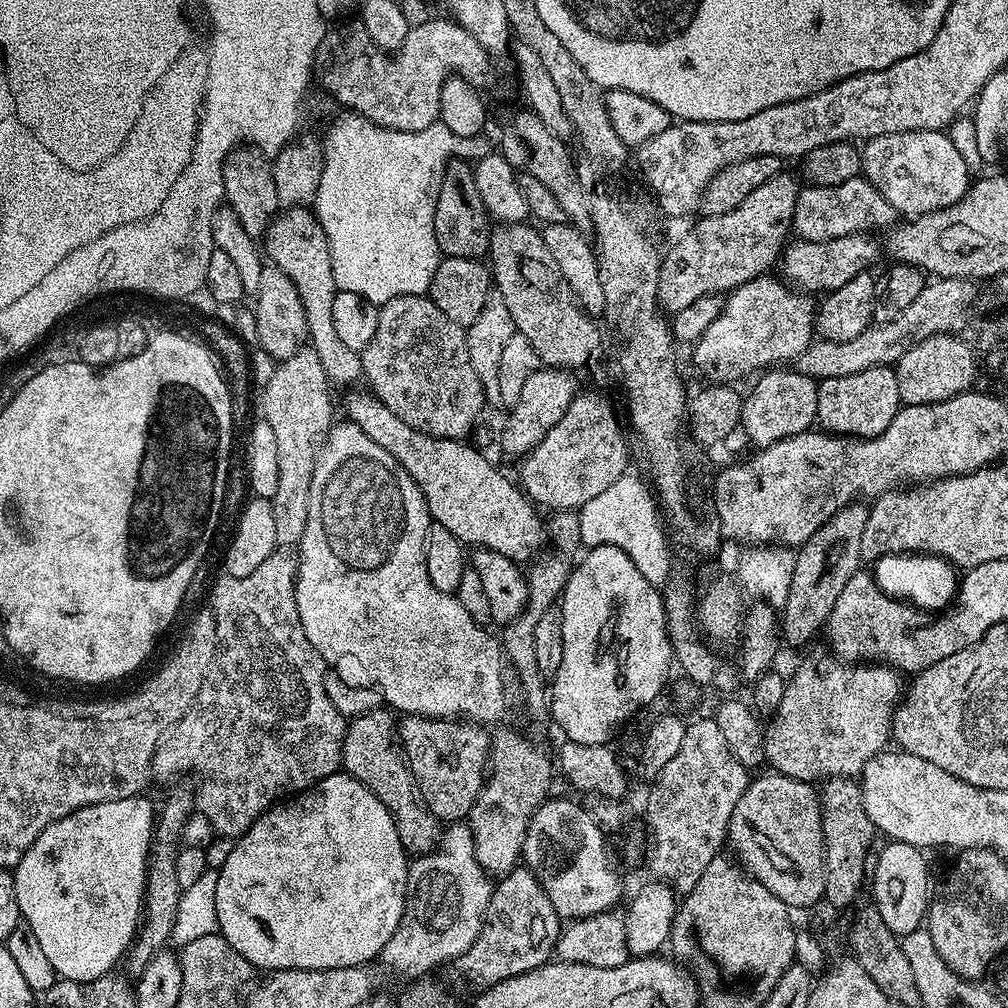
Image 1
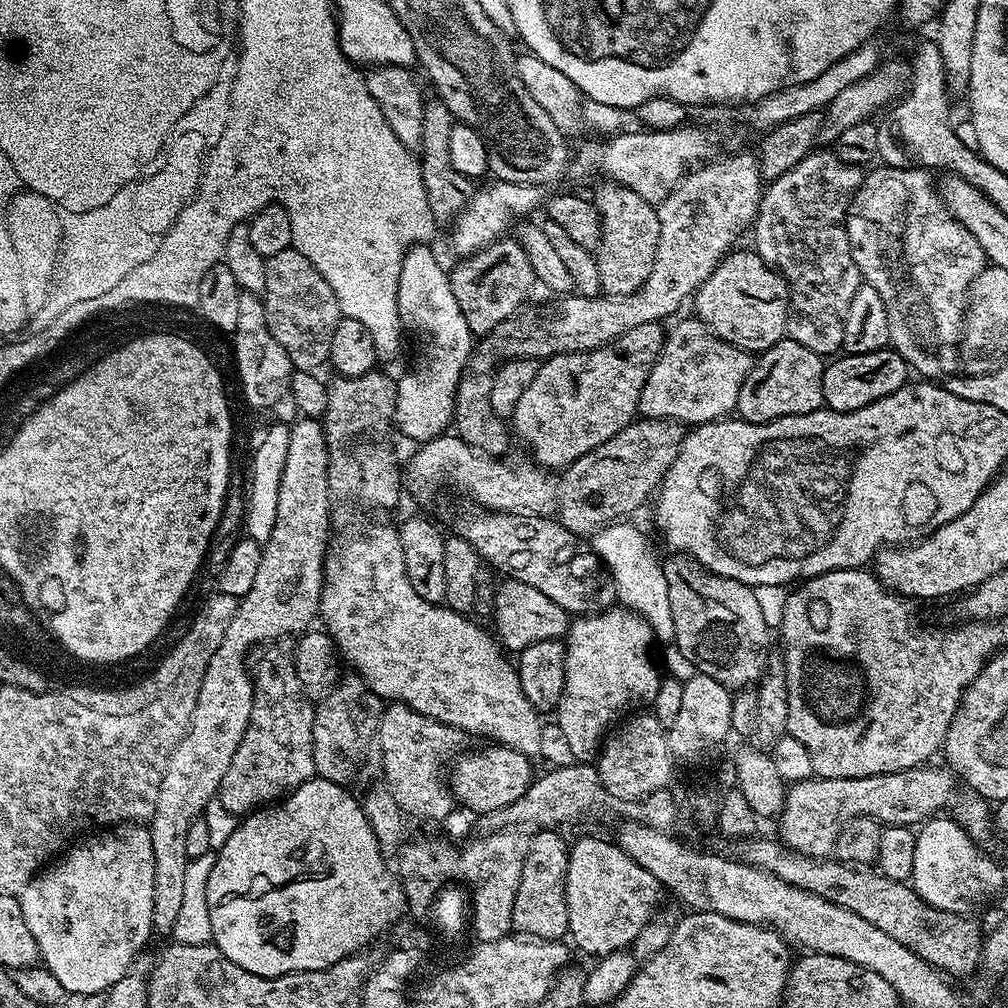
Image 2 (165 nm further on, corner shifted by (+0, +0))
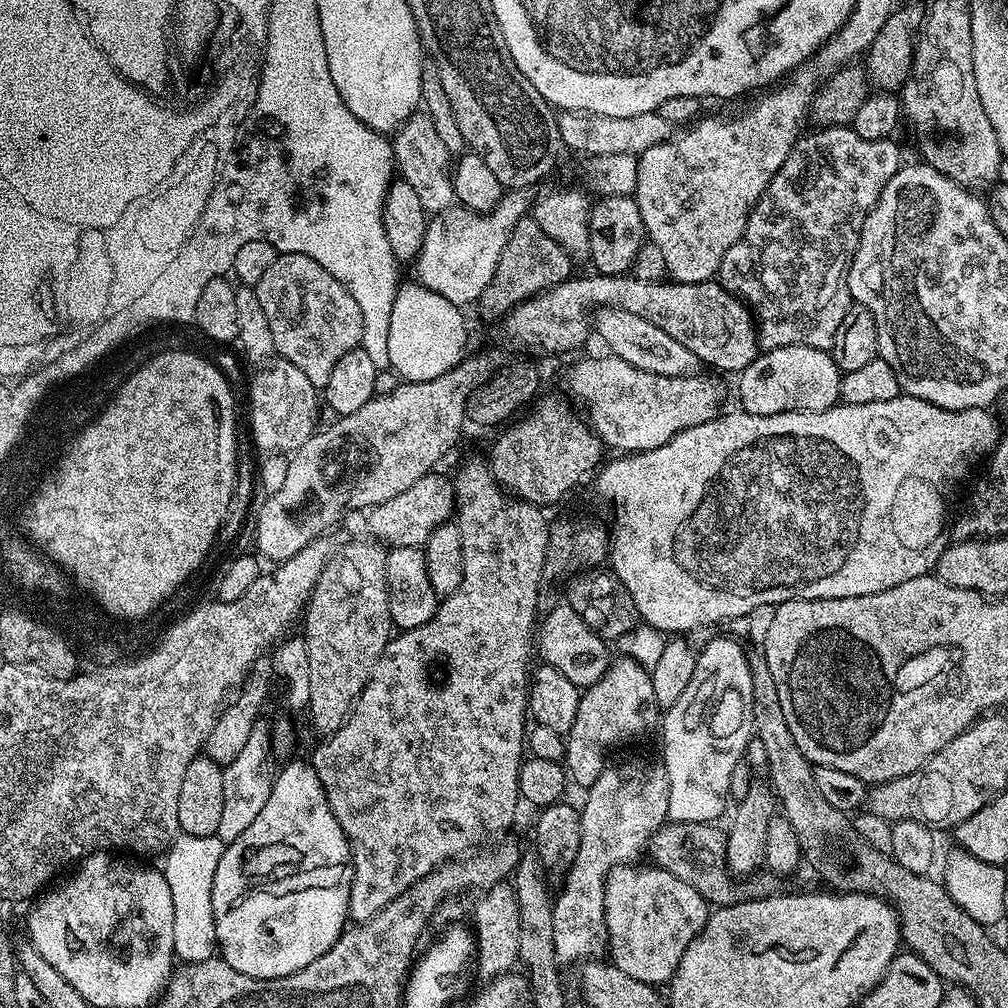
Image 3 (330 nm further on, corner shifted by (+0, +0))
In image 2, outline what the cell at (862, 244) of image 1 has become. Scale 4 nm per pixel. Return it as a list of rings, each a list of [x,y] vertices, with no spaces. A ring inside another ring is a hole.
[[[752,250],[729,252],[696,291],[694,303],[695,315],[708,330],[743,352],[768,352],[788,331],[788,282]]]

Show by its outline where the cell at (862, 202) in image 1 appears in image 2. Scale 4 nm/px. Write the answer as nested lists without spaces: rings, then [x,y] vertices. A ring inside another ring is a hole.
[[[873,167],[848,203],[844,221],[852,257],[863,283],[882,294],[886,318],[890,318],[890,347],[907,362],[917,377],[940,382],[961,371],[960,345],[968,307],[968,291],[986,267],[986,257],[978,238],[954,218],[940,197],[937,185],[923,168]]]

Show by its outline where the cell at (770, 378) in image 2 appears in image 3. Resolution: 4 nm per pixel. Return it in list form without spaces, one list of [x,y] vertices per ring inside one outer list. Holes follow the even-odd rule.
[[[810,346],[769,348],[761,351],[756,360],[739,373],[739,407],[759,416],[830,410],[840,400],[841,375],[831,351],[823,352]]]

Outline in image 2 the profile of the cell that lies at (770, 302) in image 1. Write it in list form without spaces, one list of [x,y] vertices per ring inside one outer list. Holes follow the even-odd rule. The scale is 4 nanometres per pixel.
[[[699,318],[691,319],[677,319],[677,324],[667,329],[664,348],[640,395],[638,412],[641,417],[699,426],[725,419],[735,409],[738,390],[742,390],[742,382],[754,363],[753,353],[719,340]]]

